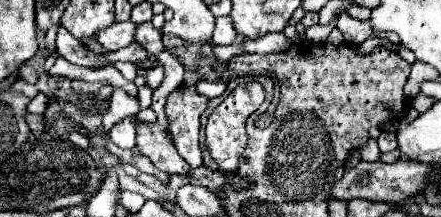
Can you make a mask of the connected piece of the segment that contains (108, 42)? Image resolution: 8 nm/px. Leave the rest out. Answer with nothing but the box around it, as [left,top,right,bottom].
[94,22,134,52]

